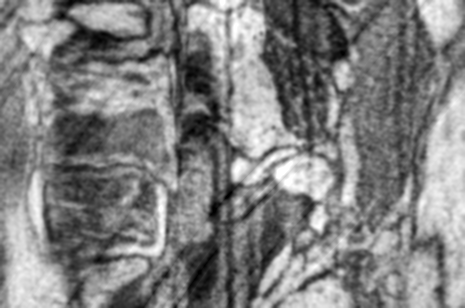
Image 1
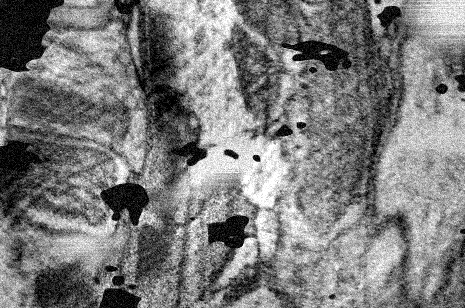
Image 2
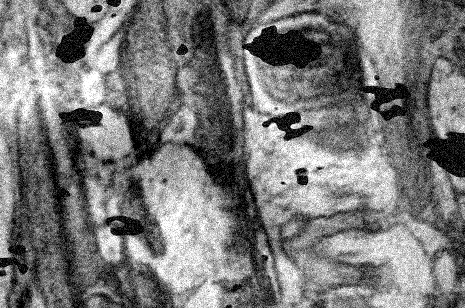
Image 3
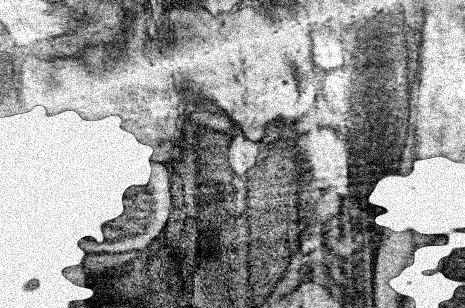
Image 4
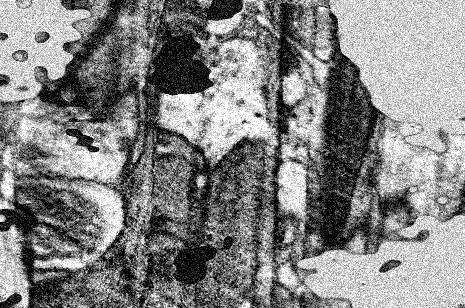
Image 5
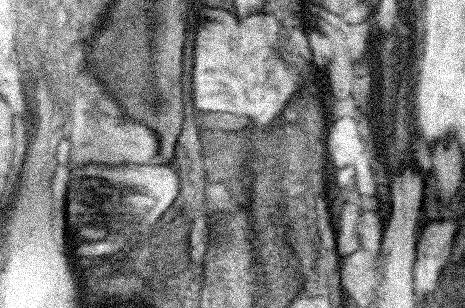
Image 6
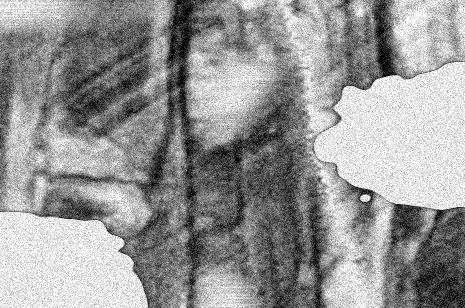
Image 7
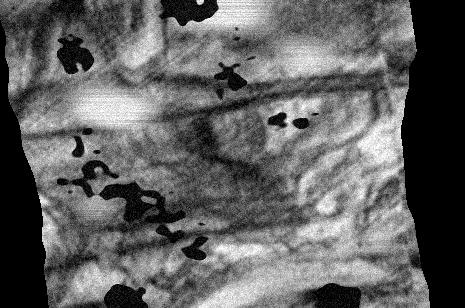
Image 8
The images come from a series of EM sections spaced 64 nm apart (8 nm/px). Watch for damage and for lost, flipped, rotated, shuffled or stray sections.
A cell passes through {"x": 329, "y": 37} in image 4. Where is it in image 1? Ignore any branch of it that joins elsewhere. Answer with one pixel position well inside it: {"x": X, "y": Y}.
{"x": 343, "y": 77}

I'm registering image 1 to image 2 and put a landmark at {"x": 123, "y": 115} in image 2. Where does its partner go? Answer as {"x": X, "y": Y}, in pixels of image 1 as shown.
{"x": 153, "y": 131}

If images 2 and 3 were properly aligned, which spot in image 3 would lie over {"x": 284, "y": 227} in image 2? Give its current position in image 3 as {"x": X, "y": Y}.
{"x": 79, "y": 89}

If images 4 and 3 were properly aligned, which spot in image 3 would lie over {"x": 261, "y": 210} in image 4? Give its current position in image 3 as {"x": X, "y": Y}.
{"x": 156, "y": 80}

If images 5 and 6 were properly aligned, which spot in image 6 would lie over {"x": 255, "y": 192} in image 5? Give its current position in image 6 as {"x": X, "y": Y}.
{"x": 303, "y": 154}

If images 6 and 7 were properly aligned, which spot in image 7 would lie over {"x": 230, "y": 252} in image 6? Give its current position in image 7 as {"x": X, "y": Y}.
{"x": 213, "y": 268}

